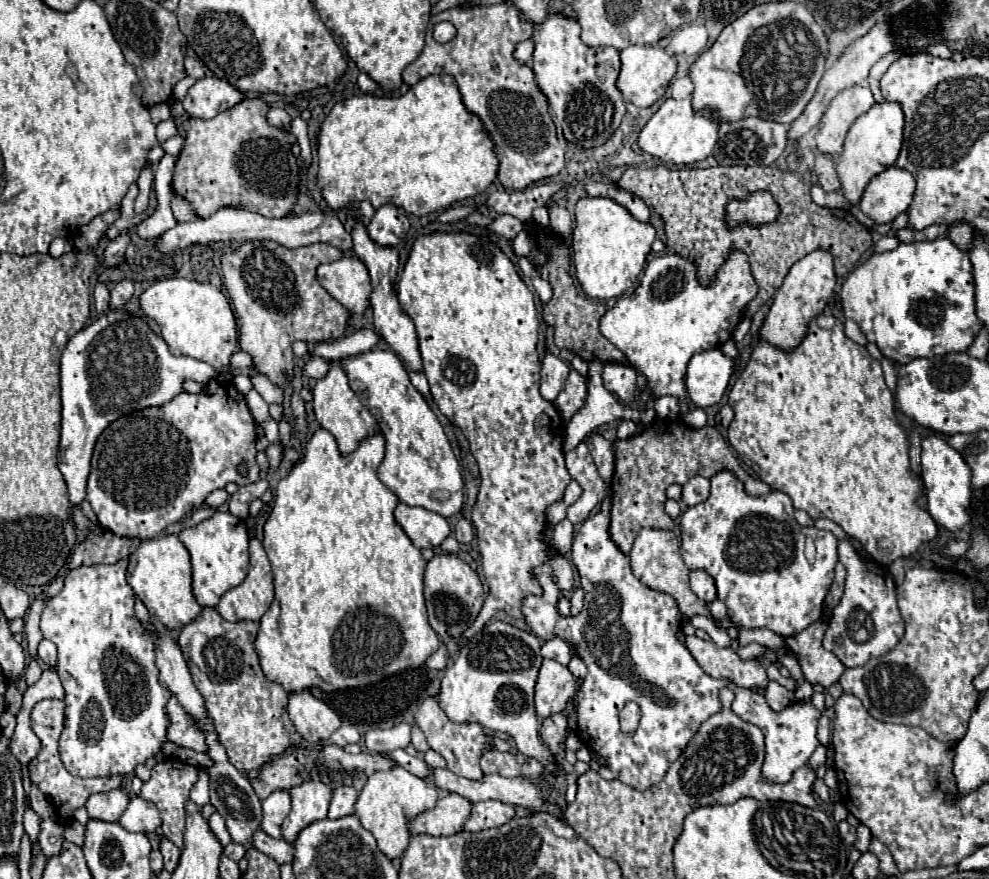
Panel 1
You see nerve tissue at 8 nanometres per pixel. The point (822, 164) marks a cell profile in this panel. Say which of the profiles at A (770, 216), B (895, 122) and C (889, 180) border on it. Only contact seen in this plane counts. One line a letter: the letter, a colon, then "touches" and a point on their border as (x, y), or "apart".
A: apart
B: touches (837, 174)
C: apart

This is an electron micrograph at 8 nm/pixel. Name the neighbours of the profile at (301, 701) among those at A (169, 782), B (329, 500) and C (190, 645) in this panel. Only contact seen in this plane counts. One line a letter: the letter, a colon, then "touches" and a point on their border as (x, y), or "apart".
A: apart
B: touches (299, 692)
C: touches (291, 720)

